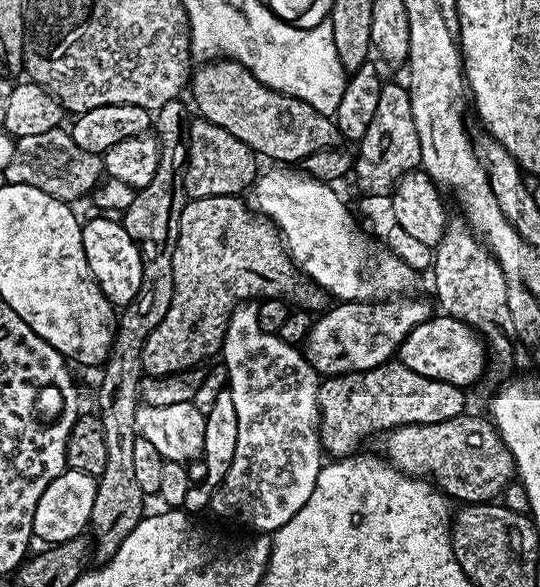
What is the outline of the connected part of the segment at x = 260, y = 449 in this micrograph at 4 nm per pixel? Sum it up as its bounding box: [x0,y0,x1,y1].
[209,300,323,534]

